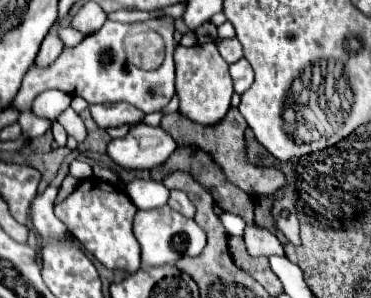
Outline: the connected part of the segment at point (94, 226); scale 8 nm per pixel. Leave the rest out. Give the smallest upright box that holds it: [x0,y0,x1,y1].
[55,179,141,273]

